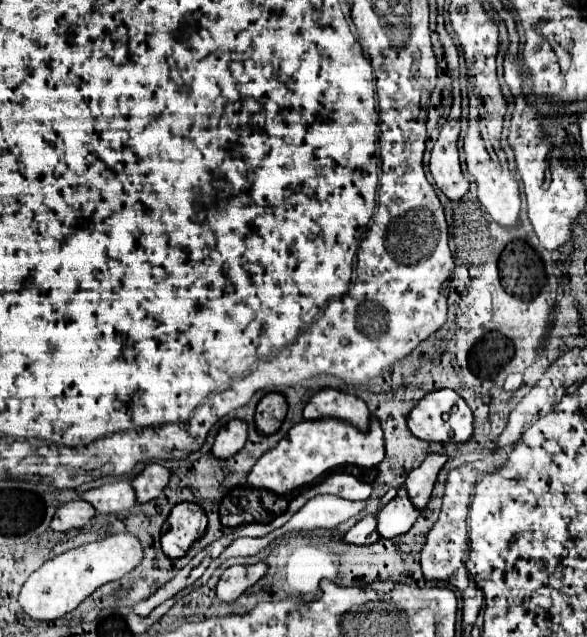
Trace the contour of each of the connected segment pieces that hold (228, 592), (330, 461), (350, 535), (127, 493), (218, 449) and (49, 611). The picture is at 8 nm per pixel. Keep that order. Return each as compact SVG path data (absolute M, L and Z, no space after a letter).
M265 563L227 567L217 583L217 597L221 601L235 601L239 595L243 595L245 589L255 585L265 575L265 571L267 571Z
M371 417L369 431L363 433L349 423L339 419L315 419L301 421L293 429L289 429L289 439L279 441L277 447L267 451L255 463L255 469L247 475L247 485L251 489L269 489L273 493L285 495L297 487L313 483L325 471L335 469L339 465L359 465L359 467L375 467L385 457L385 441L383 429L377 417Z
M365 517L361 519L357 525L353 525L345 537L345 543L353 543L353 545L371 545L375 541L379 541L379 535L375 533L375 517Z
M125 479L89 489L81 497L89 501L97 509L97 513L121 513L131 509L137 503L135 489Z
M231 419L225 427L219 429L211 453L217 459L229 459L235 455L247 441L247 425L241 419Z
M121 533L103 541L95 541L67 553L61 553L45 561L19 591L19 605L31 617L39 621L55 621L73 611L83 599L87 599L103 583L121 579L143 559L143 547L135 535Z

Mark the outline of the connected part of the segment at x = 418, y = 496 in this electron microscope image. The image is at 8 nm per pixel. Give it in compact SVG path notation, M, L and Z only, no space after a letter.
M431 453L419 467L415 467L407 479L405 479L405 491L411 499L411 503L421 511L427 507L427 501L431 497L431 491L433 491L433 485L437 481L437 473L439 469L445 465L447 457L445 455L435 455Z

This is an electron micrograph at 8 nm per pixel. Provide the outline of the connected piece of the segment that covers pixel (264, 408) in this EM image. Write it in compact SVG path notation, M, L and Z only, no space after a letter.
M267 393L255 411L255 427L261 435L273 435L279 431L287 415L287 401L281 393Z

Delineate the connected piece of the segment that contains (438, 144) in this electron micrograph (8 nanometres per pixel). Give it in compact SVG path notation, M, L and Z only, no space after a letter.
M455 103L447 123L443 125L443 129L433 145L431 161L429 161L429 171L433 175L435 185L451 201L461 199L469 189L469 181L461 173L459 155L457 155L459 117L461 117L461 107L459 107L459 103Z

